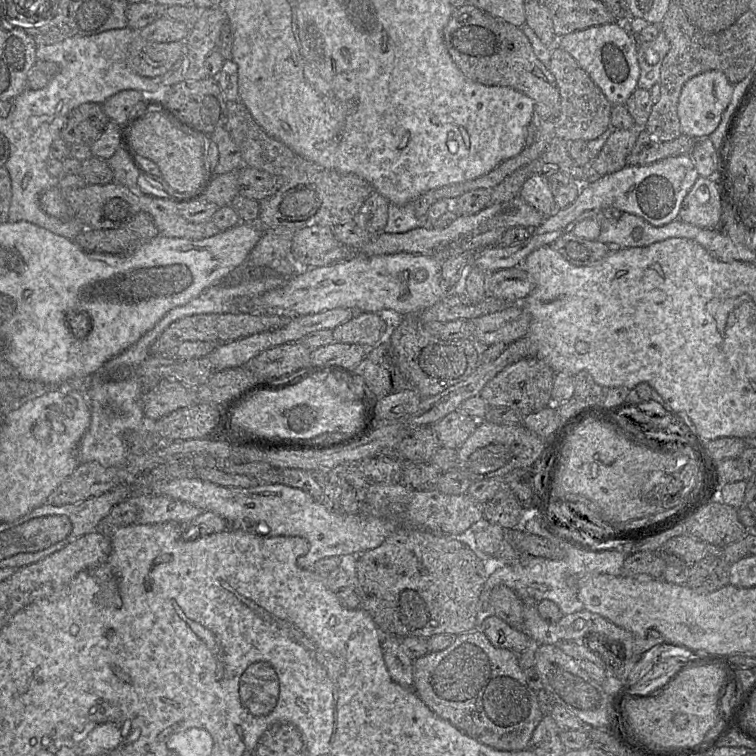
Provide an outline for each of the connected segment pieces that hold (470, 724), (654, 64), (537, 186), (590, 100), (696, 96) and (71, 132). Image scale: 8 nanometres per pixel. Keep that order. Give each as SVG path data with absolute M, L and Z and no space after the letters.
M474 629L469 632L457 635L454 642L443 650L436 652L428 652L426 655L415 659L413 661L413 691L418 697L425 703L425 705L438 717L448 721L454 727L459 729L467 736L477 740L478 742L490 746L492 748L503 751L518 751L525 750L529 746L532 734L536 726L545 716L545 713L541 710L536 692L531 689L527 683L524 671L519 666L519 656L515 652L495 647L486 637L486 635L479 629Z
M660 30L657 38L651 42L643 42L637 48L640 76L637 88L650 90L659 84L662 62L670 49L670 43Z
M535 174L527 178L521 187L519 197L538 210L545 218L557 210L553 194L544 175Z
M560 47L552 50L549 71L555 78L560 96L560 114L555 122L555 136L568 142L590 141L610 127L612 104L576 60Z
M718 70L703 72L690 78L683 85L677 104L681 134L694 138L708 138L718 127L721 115L731 100L733 89L734 85Z
M83 103L68 114L60 138L69 145L91 145L101 136L109 121L101 104Z

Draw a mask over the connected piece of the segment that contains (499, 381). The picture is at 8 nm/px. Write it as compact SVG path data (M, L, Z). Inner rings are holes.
M524 358L506 366L489 380L480 396L490 407L509 407L522 415L541 410L552 404L554 370L537 358Z

